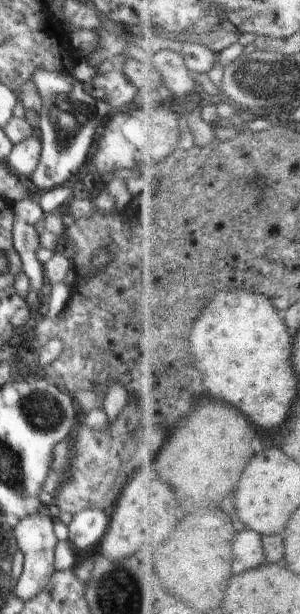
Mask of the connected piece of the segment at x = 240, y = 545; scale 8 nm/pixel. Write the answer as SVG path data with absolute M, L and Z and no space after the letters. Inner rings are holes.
M252 528L238 534L238 542L234 544L234 550L236 550L236 566L234 566L236 576L246 570L252 570L254 566L262 566L266 562L262 534Z

